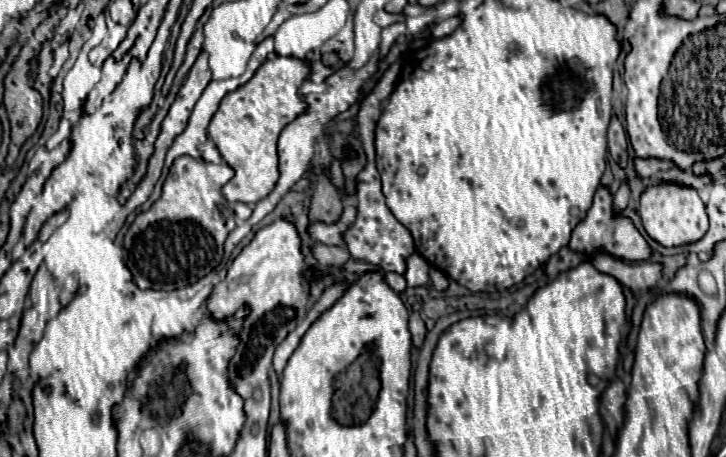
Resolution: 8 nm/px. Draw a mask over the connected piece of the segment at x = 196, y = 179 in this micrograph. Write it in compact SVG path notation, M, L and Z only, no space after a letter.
M184 155L182 159L176 159L168 171L168 177L162 185L162 195L158 201L152 203L148 211L142 211L136 215L134 223L128 227L124 235L124 261L130 273L134 275L134 283L140 289L182 289L186 285L196 283L200 277L208 275L222 259L222 245L228 237L228 233L236 227L234 223L234 211L222 199L222 185L228 183L234 177L234 171L226 163L208 163L202 159L194 159Z

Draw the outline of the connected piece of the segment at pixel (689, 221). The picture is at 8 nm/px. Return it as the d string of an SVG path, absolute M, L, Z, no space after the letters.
M656 183L652 187L646 187L640 195L638 213L642 217L646 233L664 247L698 241L708 231L708 215L704 211L704 203L698 191L692 187L682 187L676 183Z

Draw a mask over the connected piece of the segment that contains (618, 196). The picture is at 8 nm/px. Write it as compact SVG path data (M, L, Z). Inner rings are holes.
M623 181L619 190L614 194L613 207L614 212L621 214L627 207L630 197L630 189L627 182Z

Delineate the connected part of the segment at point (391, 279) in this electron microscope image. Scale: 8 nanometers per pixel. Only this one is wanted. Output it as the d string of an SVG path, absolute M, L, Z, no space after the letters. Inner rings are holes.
M384 273L386 283L396 292L400 293L406 289L406 281L403 275L397 273Z

